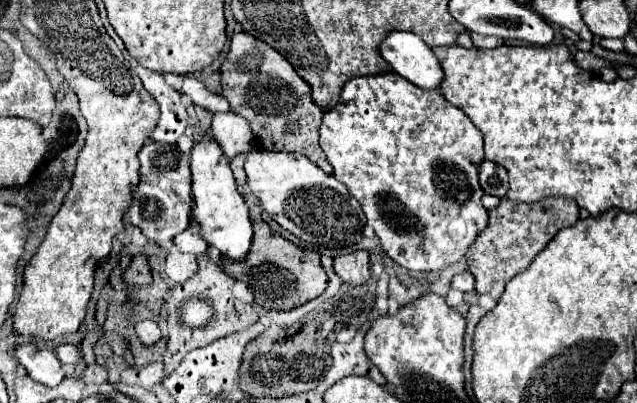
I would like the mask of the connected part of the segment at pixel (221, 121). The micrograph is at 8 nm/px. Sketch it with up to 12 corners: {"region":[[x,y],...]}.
{"region":[[234,112],[214,114],[208,134],[228,158],[250,152],[248,122]]}

